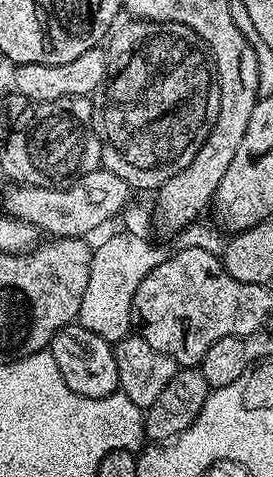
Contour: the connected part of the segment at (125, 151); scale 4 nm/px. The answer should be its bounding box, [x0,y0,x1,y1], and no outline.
[92,21,220,189]

